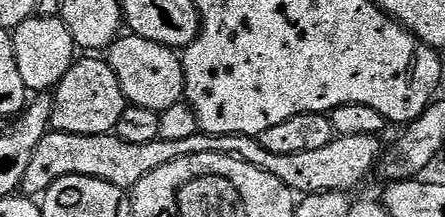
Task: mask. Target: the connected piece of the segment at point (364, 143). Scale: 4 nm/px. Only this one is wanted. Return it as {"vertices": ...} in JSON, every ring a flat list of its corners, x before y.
{"vertices":[[50,130,48,135,39,141,35,153,31,157,31,165,27,165,27,173,23,177,20,190,26,196,37,197,55,185,63,177,78,175,91,177,99,181,107,181,122,189,132,189,147,177,147,173,155,173,155,169,163,169,171,161,179,161,183,157,195,157,199,153,219,153,223,157,235,157,235,161,247,161,247,165,255,165,255,169,263,169,263,173,271,173,271,177,279,177,283,185,287,185,302,196,323,193,324,191,353,190,368,177,380,164,383,158,383,143,378,136,347,137,337,135,323,149,310,149,308,153,270,153,263,149,260,138,251,135,207,135,199,133,195,137,186,137,183,141,167,141,156,139,147,141,147,145,131,145,131,141,123,141,117,134,108,135,76,135]]}

